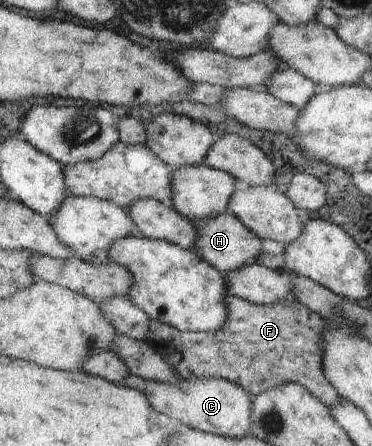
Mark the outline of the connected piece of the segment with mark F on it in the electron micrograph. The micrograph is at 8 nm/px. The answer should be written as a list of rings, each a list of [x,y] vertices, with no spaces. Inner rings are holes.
[[[225,295],[222,298],[222,305],[225,316],[214,331],[180,331],[167,323],[151,319],[143,341],[155,349],[168,363],[172,373],[181,379],[217,377],[235,386],[240,386],[251,397],[272,386],[295,383],[301,385],[310,395],[318,398],[319,402],[326,407],[332,407],[338,403],[341,398],[327,382],[320,369],[320,334],[324,323],[323,318],[295,300],[256,305],[237,298],[235,295]]]

